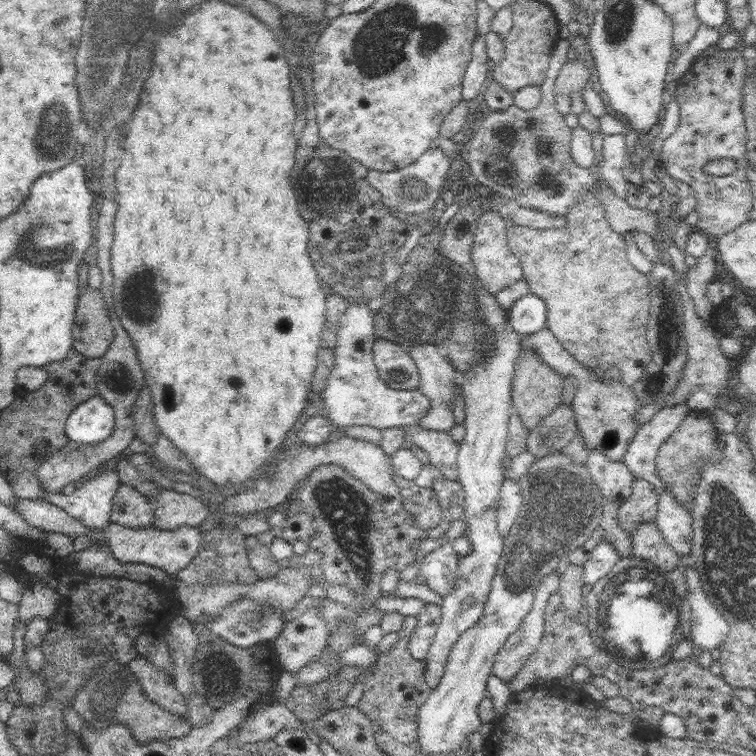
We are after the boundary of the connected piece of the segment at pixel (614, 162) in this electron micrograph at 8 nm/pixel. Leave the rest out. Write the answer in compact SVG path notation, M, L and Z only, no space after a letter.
M615 134L615 136L605 136L603 138L603 164L599 166L601 178L613 188L613 192L619 198L627 198L627 176L625 176L625 166L623 166L623 156L629 152L629 134Z

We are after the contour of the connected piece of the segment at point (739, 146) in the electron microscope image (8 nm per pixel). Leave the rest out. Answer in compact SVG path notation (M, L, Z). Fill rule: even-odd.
M715 50L711 56L697 56L691 64L691 68L683 74L683 78L677 80L677 96L675 102L679 106L679 126L675 134L671 134L667 140L661 142L661 160L665 164L665 170L669 176L675 176L677 180L685 182L689 190L693 192L693 200L697 204L697 226L695 230L721 238L727 232L735 230L739 224L745 222L747 212L753 208L753 196L751 196L751 182L747 180L747 128L743 118L743 88L745 88L745 70L747 60L741 56L741 52L733 50ZM731 158L735 160L735 172L727 176L707 176L701 172L701 168L711 160Z

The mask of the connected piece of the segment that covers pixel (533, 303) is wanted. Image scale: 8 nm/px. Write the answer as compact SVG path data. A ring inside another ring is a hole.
M529 292L509 308L507 318L519 334L535 334L547 324L547 304Z

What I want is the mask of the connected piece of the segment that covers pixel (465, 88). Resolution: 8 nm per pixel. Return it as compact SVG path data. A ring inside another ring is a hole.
M477 34L471 48L471 60L465 68L465 76L461 82L461 102L471 102L479 96L479 88L491 68L493 64L485 54L485 36Z

